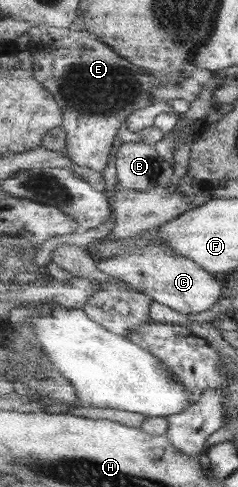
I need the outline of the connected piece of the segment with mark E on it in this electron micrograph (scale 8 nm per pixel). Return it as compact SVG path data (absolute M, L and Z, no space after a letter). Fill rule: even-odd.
M45 24L31 25L22 44L33 56L37 80L57 96L57 102L64 109L63 128L68 132L66 152L74 164L98 171L105 170L109 164L111 146L127 117L157 101L151 88L179 83L164 82L146 68L135 66L83 26L69 30Z

